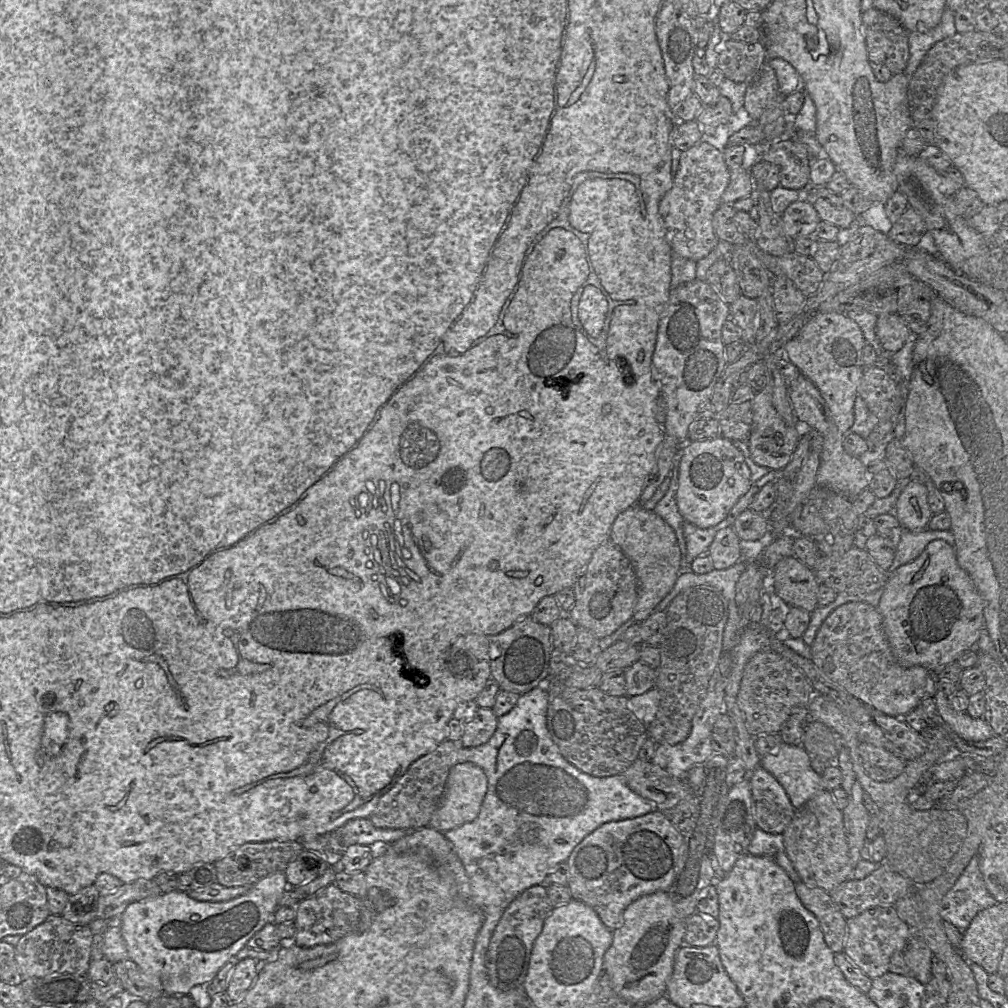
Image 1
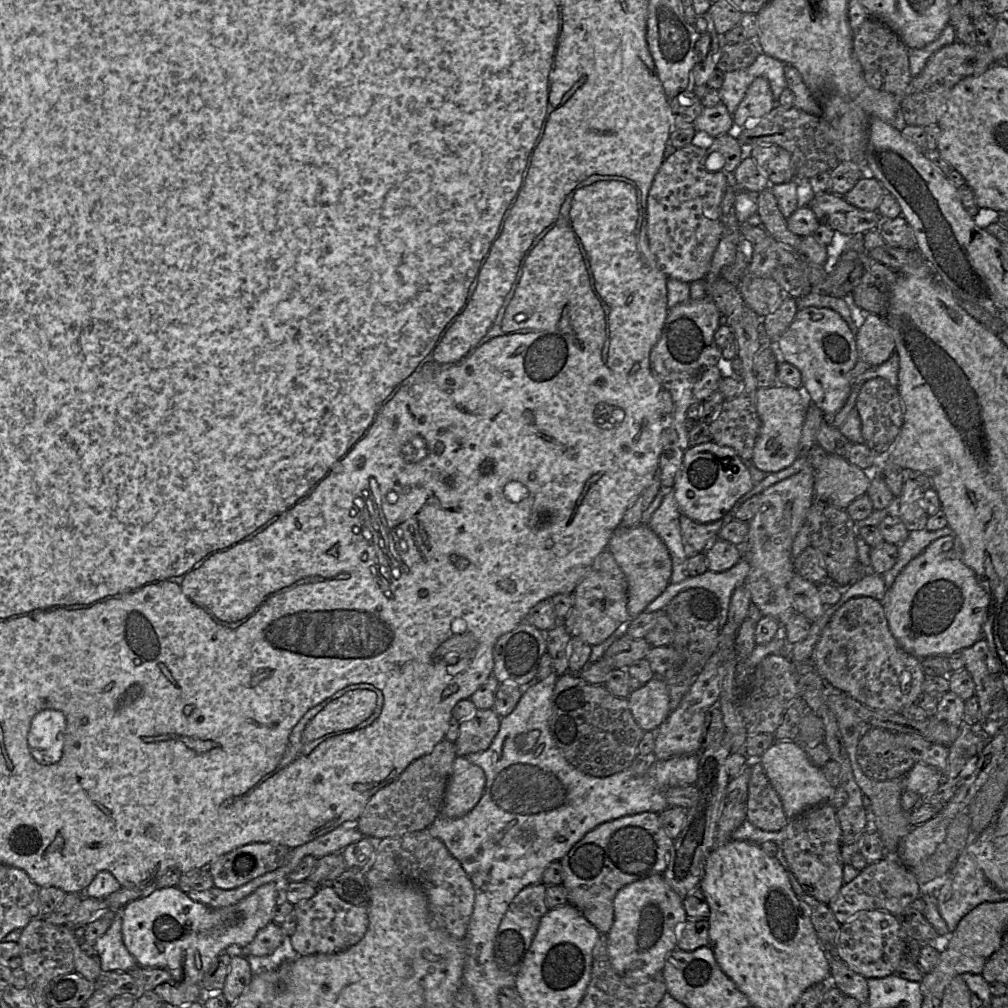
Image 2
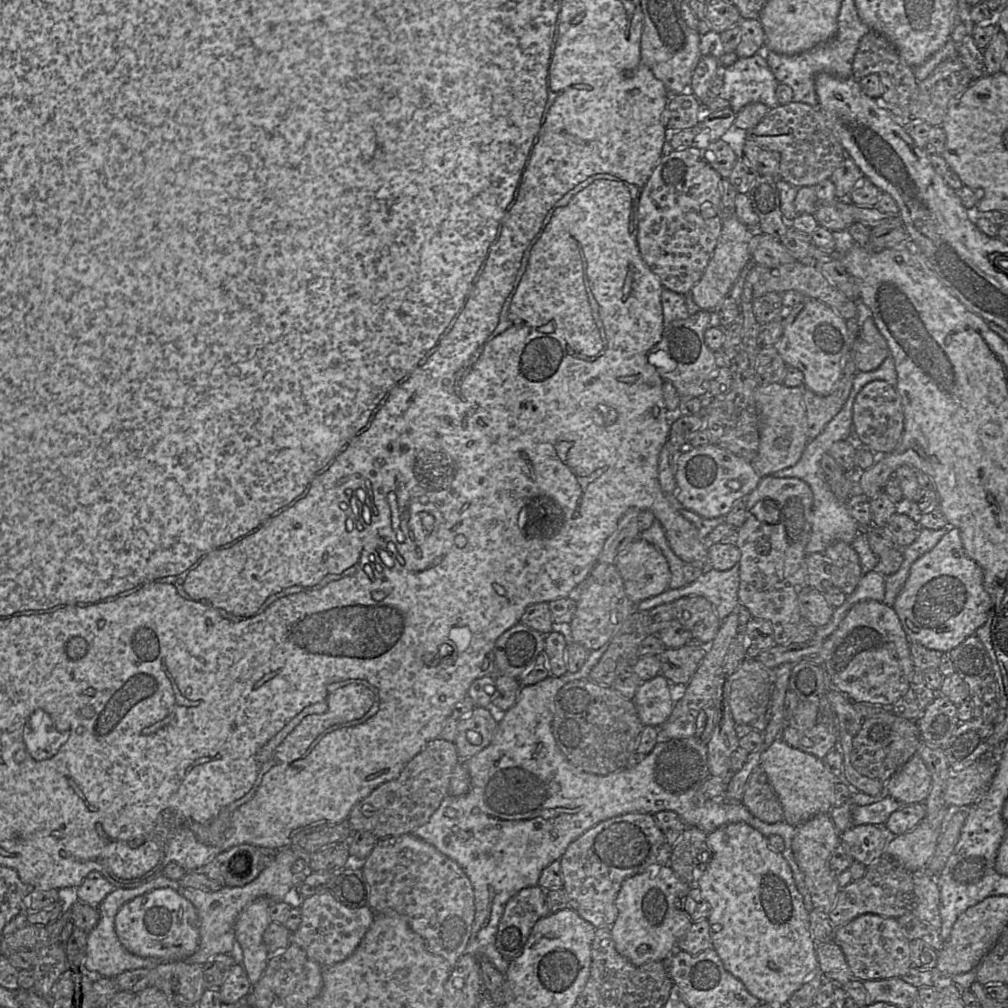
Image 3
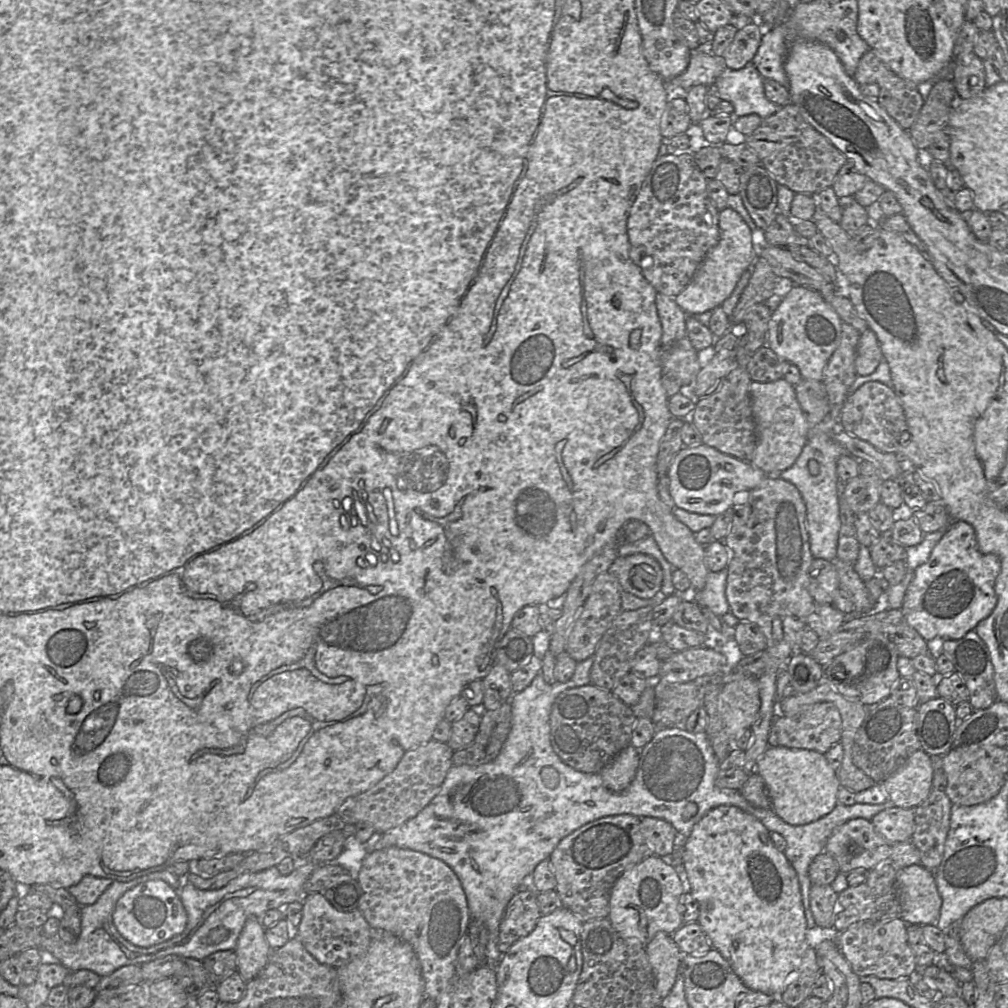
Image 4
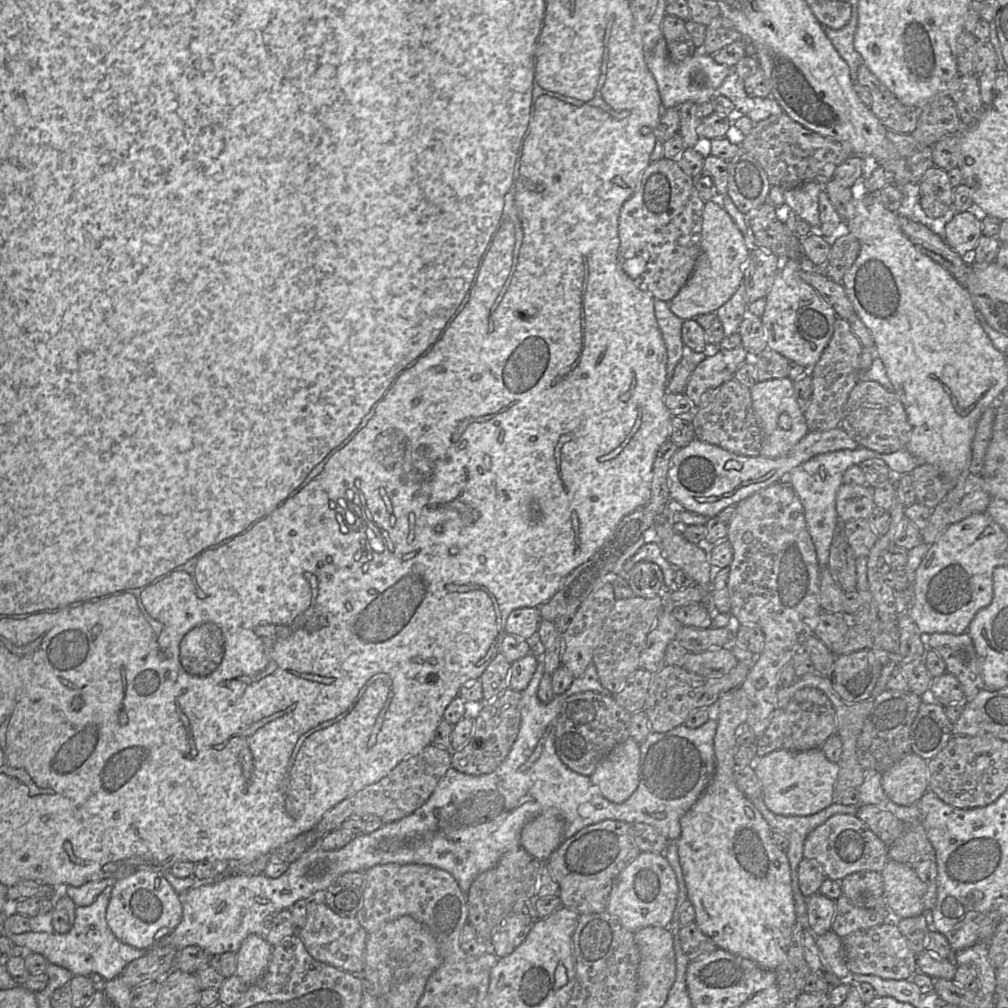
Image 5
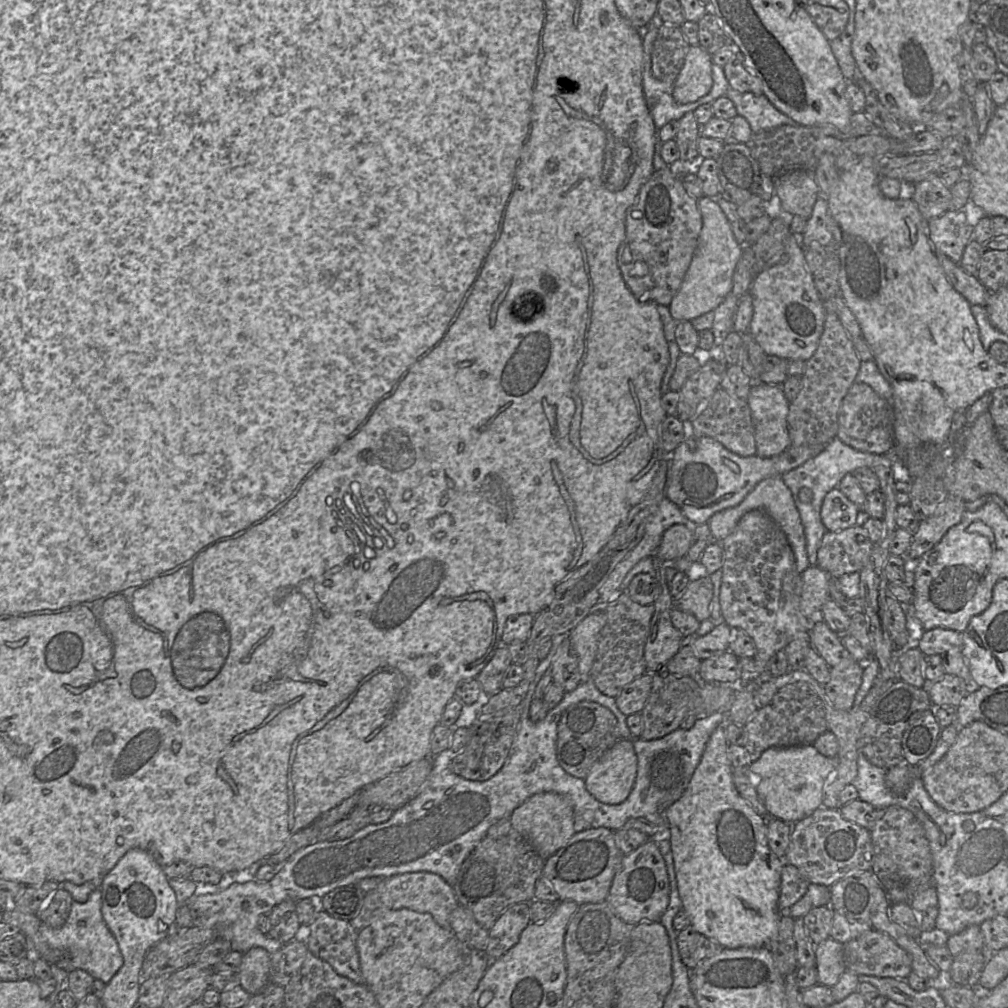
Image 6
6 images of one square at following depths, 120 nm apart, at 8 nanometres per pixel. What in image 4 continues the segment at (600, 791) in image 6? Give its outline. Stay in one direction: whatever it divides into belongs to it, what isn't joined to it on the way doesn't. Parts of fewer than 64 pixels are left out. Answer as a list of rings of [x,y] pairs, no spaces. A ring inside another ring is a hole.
[[[631,744],[624,748],[601,772],[604,786],[614,792],[625,791],[636,776],[640,750]]]

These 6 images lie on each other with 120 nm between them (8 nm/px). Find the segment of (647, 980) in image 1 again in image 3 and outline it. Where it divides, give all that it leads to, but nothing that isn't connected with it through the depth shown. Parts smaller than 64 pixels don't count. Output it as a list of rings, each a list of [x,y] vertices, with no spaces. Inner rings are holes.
[[[652,865],[642,873],[623,881],[615,900],[618,914],[611,926],[615,948],[635,966],[668,960],[677,949],[678,940],[693,921],[681,910],[681,899],[691,889],[669,865]]]

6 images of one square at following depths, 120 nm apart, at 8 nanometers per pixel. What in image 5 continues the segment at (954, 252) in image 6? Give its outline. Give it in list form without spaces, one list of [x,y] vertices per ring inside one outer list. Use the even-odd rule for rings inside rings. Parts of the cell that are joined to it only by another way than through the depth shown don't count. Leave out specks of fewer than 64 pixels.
[[[969,212],[956,213],[944,226],[944,242],[963,259],[970,257],[982,236],[982,222]]]

